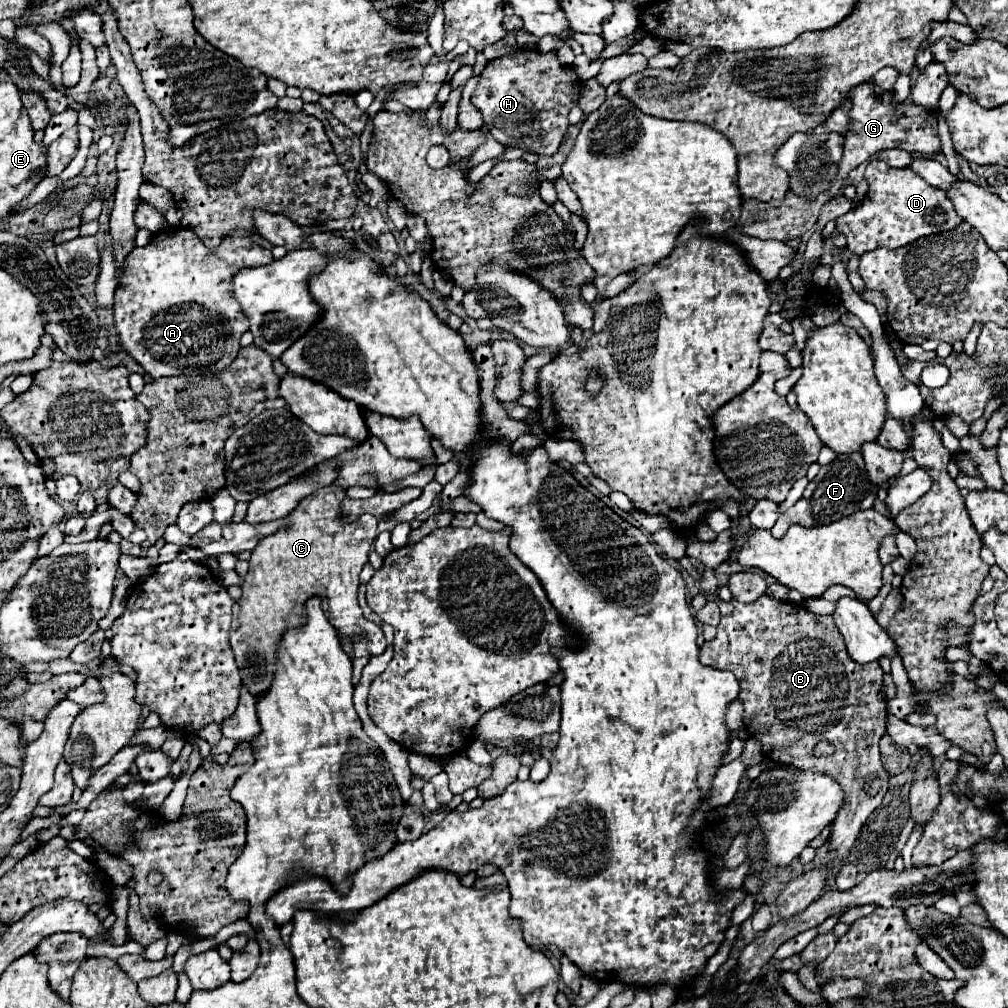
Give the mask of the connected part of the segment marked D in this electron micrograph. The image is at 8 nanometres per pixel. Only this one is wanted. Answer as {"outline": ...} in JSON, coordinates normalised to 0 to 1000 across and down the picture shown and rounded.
{"outline":[[[866,158],[860,164],[858,178],[862,180],[860,197],[856,197],[850,207],[844,207],[830,217],[830,229],[840,235],[840,247],[848,253],[856,253],[876,243],[890,247],[912,235],[947,227],[955,219],[939,191],[924,186],[906,168],[884,168],[880,162]]]}

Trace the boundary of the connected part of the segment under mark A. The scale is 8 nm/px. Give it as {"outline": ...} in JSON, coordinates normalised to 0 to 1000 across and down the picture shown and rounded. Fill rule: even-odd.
{"outline":[[[168,225],[160,229],[146,245],[134,245],[126,255],[120,283],[114,291],[114,326],[124,348],[152,374],[197,372],[207,368],[221,368],[231,360],[239,346],[239,332],[247,328],[247,316],[231,295],[229,277],[243,265],[267,263],[269,249],[255,243],[247,235],[227,235],[215,247],[207,247],[189,227]]]}

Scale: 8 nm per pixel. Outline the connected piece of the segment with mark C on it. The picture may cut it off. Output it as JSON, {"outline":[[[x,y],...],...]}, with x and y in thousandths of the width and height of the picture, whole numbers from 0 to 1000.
{"outline":[[[318,485],[303,493],[287,511],[289,523],[261,535],[247,555],[247,568],[239,580],[241,592],[231,600],[229,644],[239,666],[239,676],[251,691],[263,689],[269,684],[275,638],[285,624],[305,618],[303,596],[309,592],[324,594],[326,616],[338,634],[360,630],[366,636],[366,650],[378,650],[384,644],[378,622],[360,612],[354,596],[356,568],[374,533],[374,515],[358,511],[352,519],[340,519],[336,507],[340,495],[342,487],[334,485]]]}

